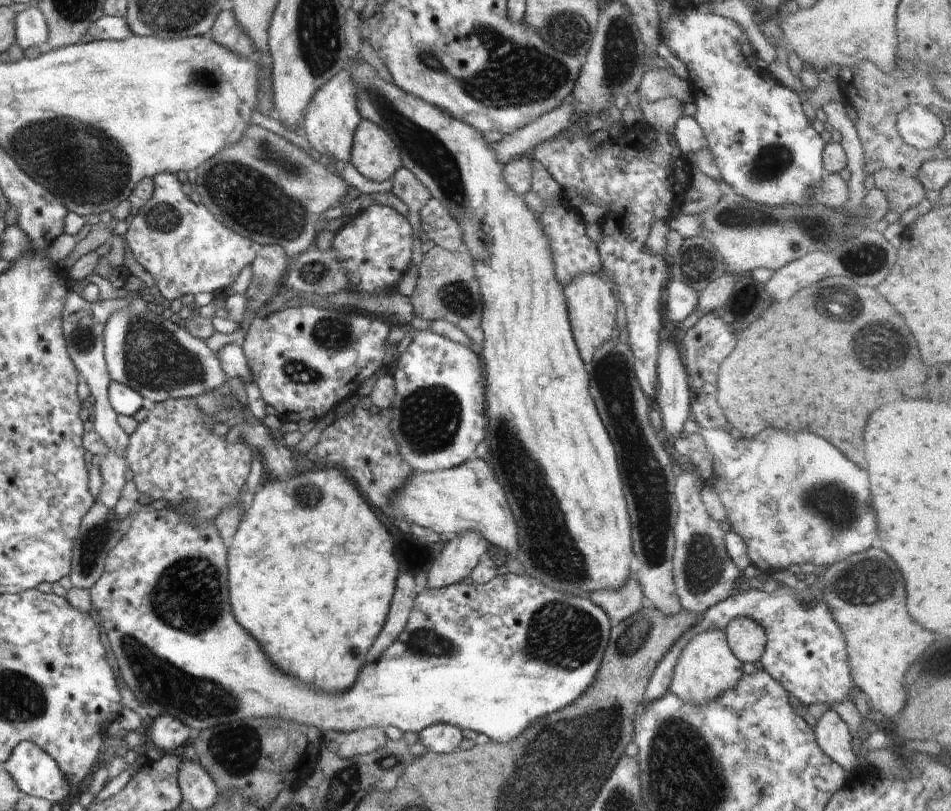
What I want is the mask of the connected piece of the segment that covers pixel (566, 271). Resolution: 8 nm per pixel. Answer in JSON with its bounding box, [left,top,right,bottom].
[530,158,601,286]

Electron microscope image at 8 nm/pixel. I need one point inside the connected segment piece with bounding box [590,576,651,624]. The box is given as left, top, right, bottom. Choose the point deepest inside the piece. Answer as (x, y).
(628, 599)

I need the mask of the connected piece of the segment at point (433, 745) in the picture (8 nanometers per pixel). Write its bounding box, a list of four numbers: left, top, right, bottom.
[419,723,463,754]

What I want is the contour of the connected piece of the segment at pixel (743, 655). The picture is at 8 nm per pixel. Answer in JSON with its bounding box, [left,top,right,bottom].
[724,616,766,663]

